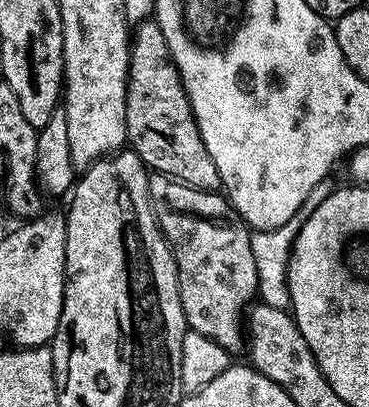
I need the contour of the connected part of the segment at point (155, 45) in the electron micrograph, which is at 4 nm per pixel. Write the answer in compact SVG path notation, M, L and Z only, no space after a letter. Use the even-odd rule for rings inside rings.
M154 18L144 20L133 31L125 123L130 150L152 172L168 175L172 181L202 191L220 190L217 165L213 165L209 149L205 149L205 141L201 141L187 90L183 88L178 69L171 62L165 33L161 33L161 25Z

